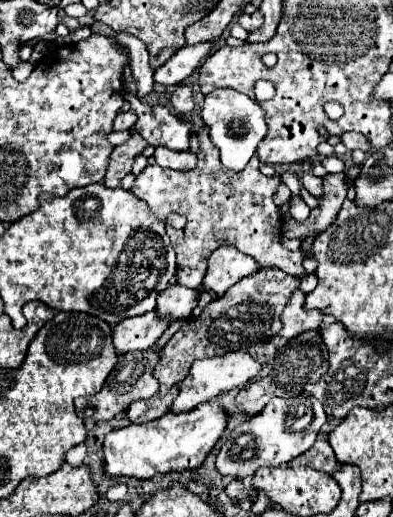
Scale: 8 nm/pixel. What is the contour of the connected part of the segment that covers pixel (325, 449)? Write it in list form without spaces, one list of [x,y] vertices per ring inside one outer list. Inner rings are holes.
[[[318,435],[318,441],[312,445],[312,449],[308,449],[306,455],[300,455],[296,459],[296,465],[308,465],[326,473],[334,473],[340,469],[340,463],[336,461],[334,451],[326,441],[326,435]]]

